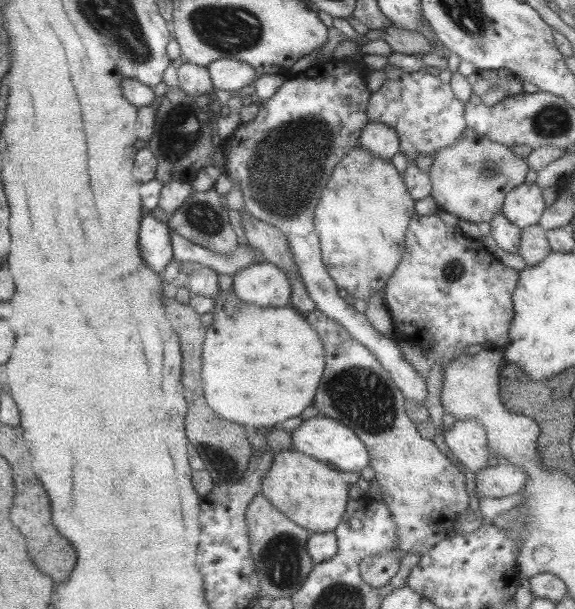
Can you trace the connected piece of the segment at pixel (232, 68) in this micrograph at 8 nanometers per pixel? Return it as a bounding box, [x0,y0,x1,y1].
[206,59,258,91]

